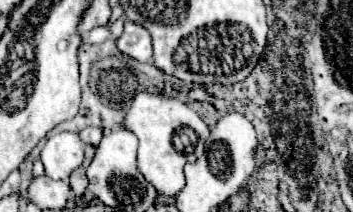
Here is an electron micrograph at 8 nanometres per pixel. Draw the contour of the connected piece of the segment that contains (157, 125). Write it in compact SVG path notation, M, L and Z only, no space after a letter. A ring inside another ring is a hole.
M142 92L132 98L132 104L122 120L122 126L136 134L136 138L140 140L138 146L140 174L158 190L158 194L176 196L184 188L184 164L188 162L188 156L184 152L176 152L172 144L172 134L178 132L182 126L190 126L198 134L198 144L194 150L194 156L198 158L204 152L204 142L208 136L208 126L204 124L204 120L192 108L188 108L184 102L176 98L162 98Z

